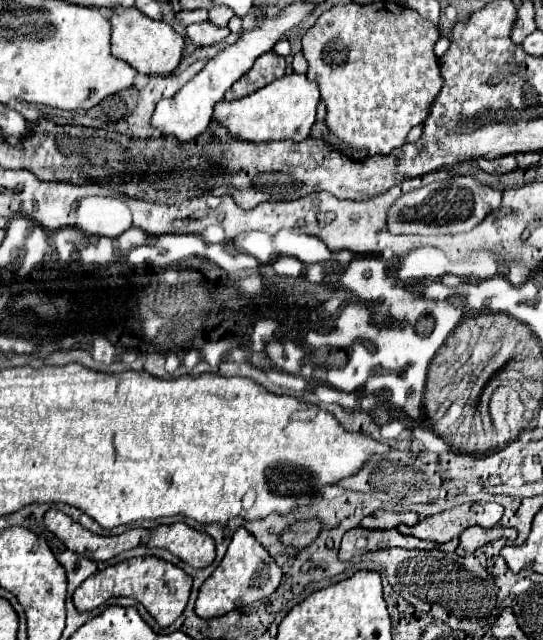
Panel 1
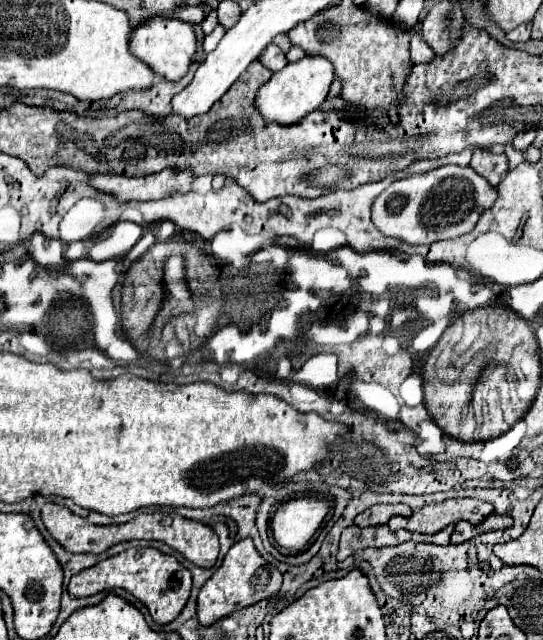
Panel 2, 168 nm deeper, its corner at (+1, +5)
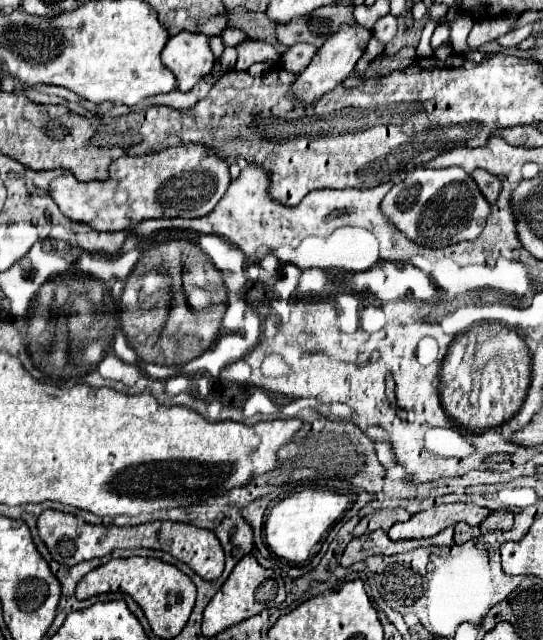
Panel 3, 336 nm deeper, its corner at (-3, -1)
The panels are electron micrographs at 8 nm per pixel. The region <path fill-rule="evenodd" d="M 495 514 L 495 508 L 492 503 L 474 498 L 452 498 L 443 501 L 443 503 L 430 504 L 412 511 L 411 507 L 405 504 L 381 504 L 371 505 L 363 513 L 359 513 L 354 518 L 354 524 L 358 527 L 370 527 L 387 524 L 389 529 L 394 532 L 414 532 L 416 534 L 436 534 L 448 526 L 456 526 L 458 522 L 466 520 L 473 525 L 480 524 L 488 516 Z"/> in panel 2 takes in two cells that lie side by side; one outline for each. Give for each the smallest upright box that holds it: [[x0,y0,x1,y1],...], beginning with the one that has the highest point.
[[387,498,495,534],[354,504,412,527]]

